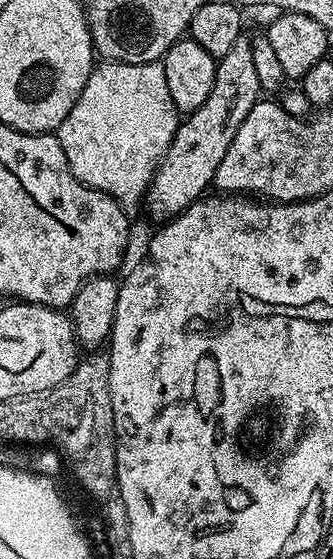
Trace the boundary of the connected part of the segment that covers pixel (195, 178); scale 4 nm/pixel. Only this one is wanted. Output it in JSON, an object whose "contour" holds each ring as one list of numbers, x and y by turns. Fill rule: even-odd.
{"contour":[[243,34,238,41,232,45,232,50,228,54,217,57,216,78,212,82,212,94,196,111,189,113,179,123,176,134,168,146,168,150,162,155,162,160,158,164,157,170,154,171,154,177,150,179,150,185,146,191,144,209,157,222,165,222,179,216,182,211,190,204,195,204,198,200,203,199,204,193,213,185,214,175,224,159,224,154,228,154,228,146,232,146,232,138,236,138,236,130,240,130,244,118,248,118,248,110,256,106,260,97,263,95,260,86,260,78,256,78,256,65,252,63,252,46,250,45,251,37]]}

